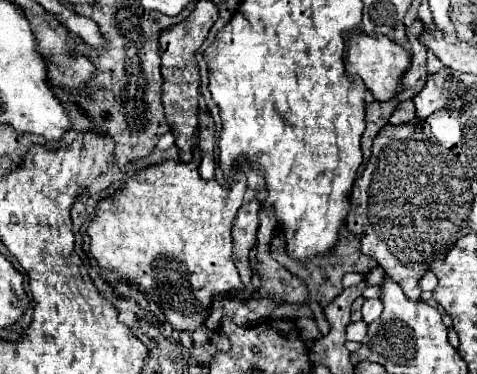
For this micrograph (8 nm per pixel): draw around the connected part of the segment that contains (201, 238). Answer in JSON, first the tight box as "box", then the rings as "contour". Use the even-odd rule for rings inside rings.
{"box":[86,149,246,333],"contour":[[[193,149],[193,158],[188,163],[164,161],[160,165],[136,171],[124,187],[114,195],[98,203],[98,213],[92,223],[86,225],[90,235],[90,251],[96,257],[100,269],[126,277],[132,287],[144,295],[152,295],[156,287],[156,305],[166,315],[168,323],[178,331],[192,333],[206,323],[214,295],[242,289],[240,275],[232,257],[232,219],[236,219],[246,192],[246,177],[238,177],[230,189],[212,181],[204,181],[198,171],[201,152]]]}

